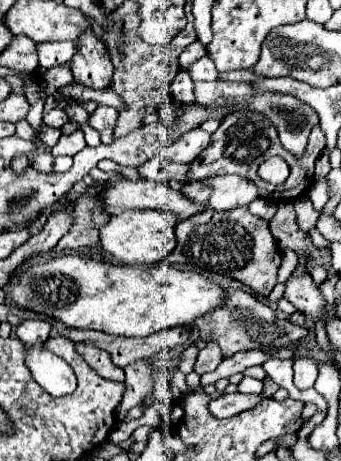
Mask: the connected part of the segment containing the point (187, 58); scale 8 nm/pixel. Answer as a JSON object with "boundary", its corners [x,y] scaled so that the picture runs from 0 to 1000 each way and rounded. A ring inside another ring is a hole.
{"boundary":[[[569,89],[563,98],[551,98],[540,111],[534,111],[534,119],[522,124],[522,132],[528,132],[528,145],[534,150],[551,150],[563,137],[575,137],[587,124],[598,124],[604,119],[604,106],[598,106],[598,98],[587,93],[587,89]]]}

